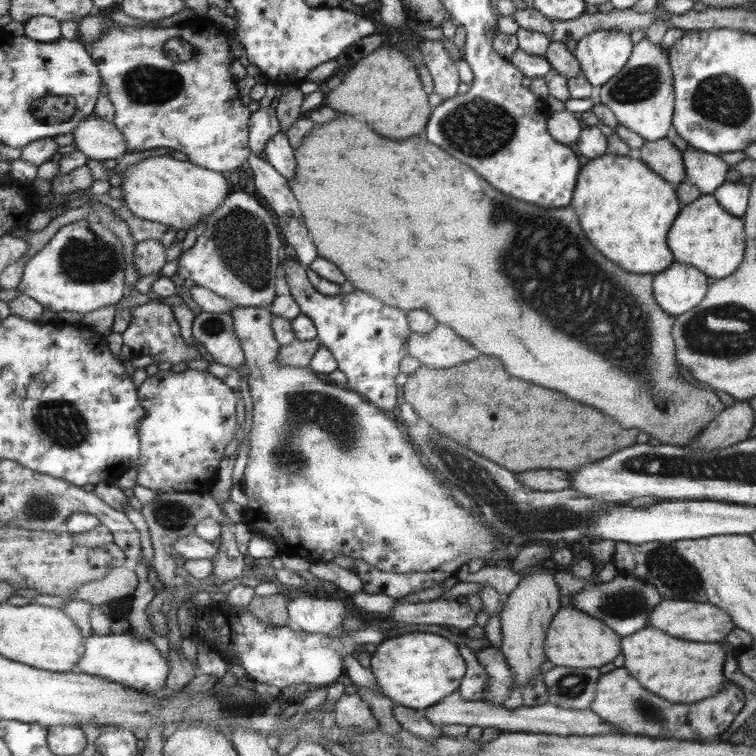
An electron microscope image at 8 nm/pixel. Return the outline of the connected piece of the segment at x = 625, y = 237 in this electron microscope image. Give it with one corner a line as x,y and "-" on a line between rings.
610,151
583,166
571,204
584,224
584,234
608,260
626,272
656,274
675,262
666,244
668,228
680,212
677,186
652,172
636,154
616,156

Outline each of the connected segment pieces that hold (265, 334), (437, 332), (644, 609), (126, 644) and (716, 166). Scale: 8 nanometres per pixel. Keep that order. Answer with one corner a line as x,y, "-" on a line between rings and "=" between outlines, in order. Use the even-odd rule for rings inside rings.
234,306
230,315
234,319
235,334
240,338
240,344
243,345
243,352
246,356
246,366
248,366
248,384
250,394
252,396
252,430
249,436
250,453
248,465
244,471
242,483
239,485
242,491
248,497
248,506
246,506
246,514
242,521
250,524
255,533
264,535
266,539
276,544
278,547
277,559
282,554
298,555
308,559
312,563
332,562
334,555
344,555
354,560
362,560
371,566
374,566
379,572
390,572
398,575
427,573
442,568
444,564
452,560
458,560
463,556
471,556
472,559
484,558
488,552
494,550
494,546
500,543
504,546
504,538
496,534
490,534
490,528
484,530
486,526
480,526
482,520
476,520
476,516
472,516
472,512
468,510
468,506
460,506
448,492
444,486
436,484
430,474
426,472
426,468
420,464
420,456
412,450
411,442
406,442
406,433
402,427
397,424
394,417
382,413
375,405
368,401
361,393
352,389
340,387
332,383
330,380
323,378
321,374
308,367
294,367
294,365
284,365
280,361
276,361
279,356
281,345
274,338
271,322
272,316
267,307
244,307
=
438,323
428,333
412,332
408,343
404,343
408,356
417,358
421,366
428,368
452,368
460,362
478,358
478,350
462,340
455,330
=
618,574
609,582
590,584
589,588
581,588
571,596
571,606
588,613
596,619
604,621
610,628
615,629
620,636
630,636
643,630
651,620
652,608
656,607
662,598
659,589
646,580
636,576
=
92,634
84,639
87,645
87,651
80,659
78,672
88,674
90,676
100,676
104,680
146,692
149,696
155,696
162,691
167,684
166,676
168,676
168,666
166,659
162,658
162,654
156,650
156,646
152,646
152,642
148,638
136,636
136,634
109,634
95,635
=
693,147
682,151
687,183
698,186
702,194
713,193
726,182
729,165
720,155
704,152

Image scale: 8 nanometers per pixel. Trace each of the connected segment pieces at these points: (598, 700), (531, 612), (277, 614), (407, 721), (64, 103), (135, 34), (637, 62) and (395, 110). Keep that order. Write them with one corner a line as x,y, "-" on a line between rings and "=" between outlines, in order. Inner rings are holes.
616,667
598,677
590,710
598,714
605,723
610,723
616,729
620,729
622,734
715,742
718,736
728,730
736,715
742,710
744,702
745,696
742,688
735,682
729,681
722,692
708,699
693,704
675,704
644,688
627,668
=
538,568
532,574
524,576
516,588
507,596
502,597
500,611
502,645
499,647
514,677
514,684
510,686
510,694
503,706
514,710
523,707
522,689
528,684
530,677
540,676
540,665
548,660
545,639
548,627
560,606
560,588
554,580
554,574
548,568
=
286,590
268,596
255,594
247,607
248,611
252,611
260,621
264,619
270,625
286,625
290,618
290,614
287,612
289,599
=
393,703
393,713
403,728
410,730
414,736
424,738
428,744
434,744
444,734
441,725
426,720
424,710
419,711
=
45,96
30,104
33,119
57,124
66,122
76,111
76,102
72,96
=
116,24
104,30
102,36
92,44
90,47
91,55
95,58
95,61
99,64
100,76
103,77
103,82
108,87
108,98
114,105
116,114
114,115
113,123
123,132
126,137
128,152
142,151
142,150
154,150
154,148
173,148
174,151
184,152
188,161
192,161
192,164
200,165
207,169
212,169
216,172
228,175
232,171
238,171
238,166
246,162
246,158
250,156
250,150
248,150
248,118
250,116
250,110
244,106
242,100
240,100
240,92
236,85
236,80
232,78
232,74
228,72
230,68
230,48
228,48
228,42
222,34
216,34
216,28
214,26
208,26
208,30
204,28
202,32
196,32
192,30
192,27
134,27
134,26
120,26
-
180,38
188,41
191,44
192,53
190,59
184,61
172,60
170,54
166,52
166,44
168,39
=
645,36
635,44
627,66
607,84
600,87
600,103
607,105
630,130
646,141
660,140
673,132
674,88
668,55
661,46
652,44
=
384,43
345,70
342,82
334,90
325,90
323,106
362,116
366,124
372,124
372,128
380,132
380,136
392,140
416,136
426,128
432,108
410,57

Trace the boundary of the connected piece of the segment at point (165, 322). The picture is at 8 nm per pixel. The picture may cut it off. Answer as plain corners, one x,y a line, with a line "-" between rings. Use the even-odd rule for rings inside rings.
151,300
143,305
134,306
130,313
132,313
132,320
121,335
123,344
129,346
135,356
152,355
152,357
156,357
156,363
171,362
173,365
186,362
188,369
208,371
210,364
203,359
195,344
187,344
182,338
180,326
174,318
172,306

